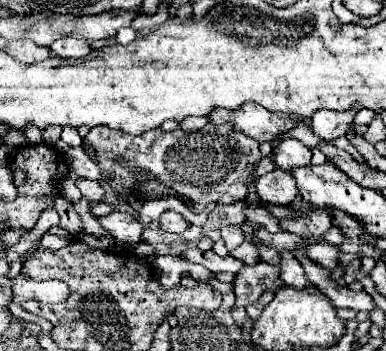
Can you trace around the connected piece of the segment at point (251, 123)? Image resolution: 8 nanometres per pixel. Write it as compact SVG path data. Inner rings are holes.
M245 103L243 107L239 107L239 111L215 109L215 111L211 111L209 121L213 121L215 125L231 123L233 131L251 135L251 139L255 139L259 143L273 141L279 133L285 133L293 127L293 121L289 117L271 113L257 103Z

